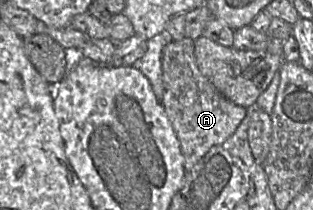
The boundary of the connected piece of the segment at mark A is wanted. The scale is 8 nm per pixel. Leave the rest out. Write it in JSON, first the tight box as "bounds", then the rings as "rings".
{"bounds":[161,40,247,171],"rings":[[[194,40],[171,41],[162,50],[163,99],[161,103],[180,142],[185,171],[190,171],[217,145],[227,141],[244,117],[247,108],[236,105],[220,94],[200,71],[194,54]]]}

